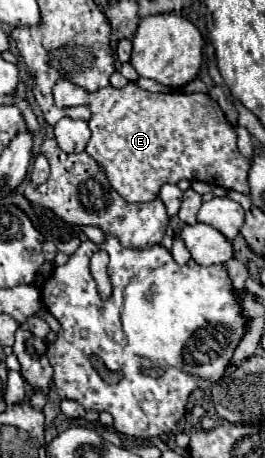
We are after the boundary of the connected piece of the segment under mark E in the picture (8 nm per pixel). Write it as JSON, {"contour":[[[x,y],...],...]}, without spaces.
{"contour":[[[67,79],[57,81],[53,87],[55,105],[79,105],[87,103],[91,105],[91,139],[87,143],[87,153],[103,165],[113,189],[127,199],[129,203],[147,203],[151,199],[157,199],[161,185],[165,183],[179,183],[179,179],[189,181],[205,181],[223,189],[235,189],[239,193],[249,193],[247,185],[247,171],[249,171],[249,159],[243,157],[237,149],[237,133],[227,123],[223,111],[205,93],[149,93],[141,89],[137,83],[127,83],[123,89],[115,87],[103,87],[97,93],[87,93],[85,89],[73,85]]]}

